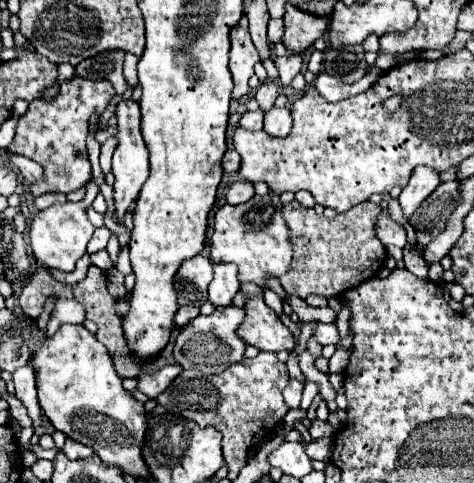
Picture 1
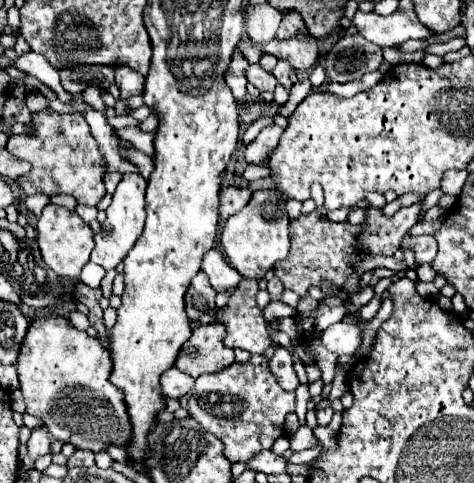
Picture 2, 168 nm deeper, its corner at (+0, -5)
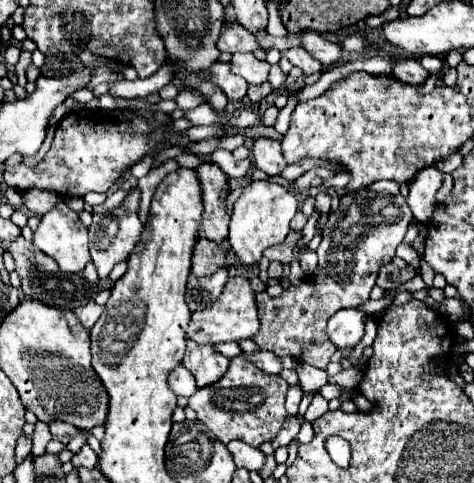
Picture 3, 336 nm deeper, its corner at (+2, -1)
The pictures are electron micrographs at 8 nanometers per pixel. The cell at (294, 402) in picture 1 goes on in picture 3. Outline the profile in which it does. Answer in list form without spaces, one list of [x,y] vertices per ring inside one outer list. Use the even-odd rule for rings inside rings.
[[[262,350],[262,352],[254,354],[254,356],[248,356],[248,360],[252,360],[260,370],[264,370],[268,374],[274,374],[274,376],[280,376],[280,372],[284,370],[280,358],[276,354],[272,354],[272,352],[266,352],[266,350]]]

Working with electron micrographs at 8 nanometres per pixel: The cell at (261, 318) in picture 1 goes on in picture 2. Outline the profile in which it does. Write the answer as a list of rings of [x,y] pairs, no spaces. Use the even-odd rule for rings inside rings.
[[[242,280],[230,302],[214,314],[214,322],[226,326],[224,344],[250,354],[264,354],[270,348],[270,332],[262,310],[256,304],[258,282]]]

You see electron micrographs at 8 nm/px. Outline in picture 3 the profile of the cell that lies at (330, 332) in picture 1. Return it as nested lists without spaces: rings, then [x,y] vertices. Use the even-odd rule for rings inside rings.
[[[350,308],[338,310],[328,320],[328,338],[340,352],[358,346],[358,342],[364,336],[364,316],[364,312]]]

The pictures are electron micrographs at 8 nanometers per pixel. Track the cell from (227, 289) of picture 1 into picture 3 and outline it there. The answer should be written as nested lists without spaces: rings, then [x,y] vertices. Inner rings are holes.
[[[200,238],[194,246],[194,264],[192,272],[196,276],[212,276],[216,270],[226,268],[226,254],[224,248],[212,240]]]

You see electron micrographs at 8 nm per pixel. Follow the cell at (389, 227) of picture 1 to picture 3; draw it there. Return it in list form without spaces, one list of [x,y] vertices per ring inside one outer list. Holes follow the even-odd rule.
[[[436,166],[420,170],[414,180],[410,182],[410,194],[408,194],[408,206],[410,206],[413,217],[420,224],[428,224],[437,206],[436,192],[442,186],[444,172]]]

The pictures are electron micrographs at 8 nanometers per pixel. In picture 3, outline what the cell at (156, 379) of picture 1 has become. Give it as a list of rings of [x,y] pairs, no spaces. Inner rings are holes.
[[[178,366],[168,374],[168,386],[172,388],[172,392],[176,396],[186,396],[188,398],[196,390],[196,380],[194,380],[190,370],[186,370],[184,366]]]

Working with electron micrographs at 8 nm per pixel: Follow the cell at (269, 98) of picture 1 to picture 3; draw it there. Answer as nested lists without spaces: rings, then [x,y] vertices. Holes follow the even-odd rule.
[[[236,52],[230,62],[232,62],[232,72],[242,76],[248,84],[262,84],[268,80],[270,64],[264,60],[258,60],[250,52]]]

